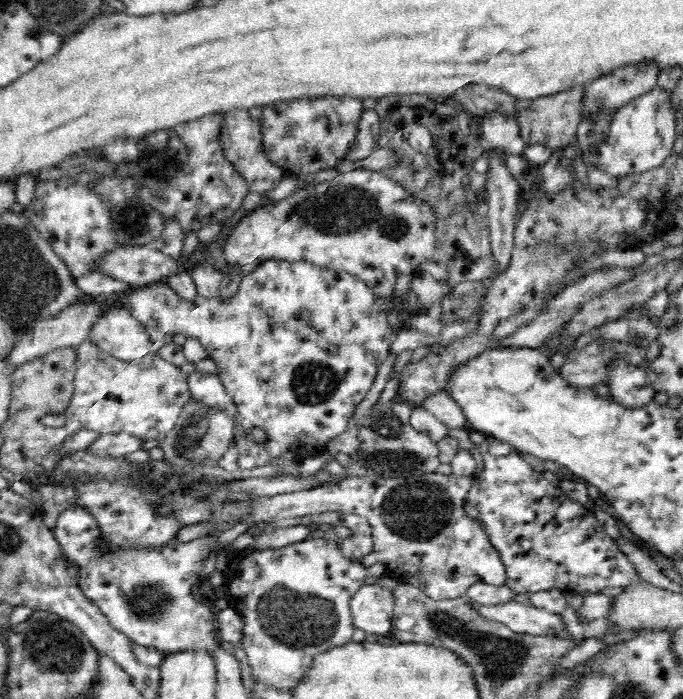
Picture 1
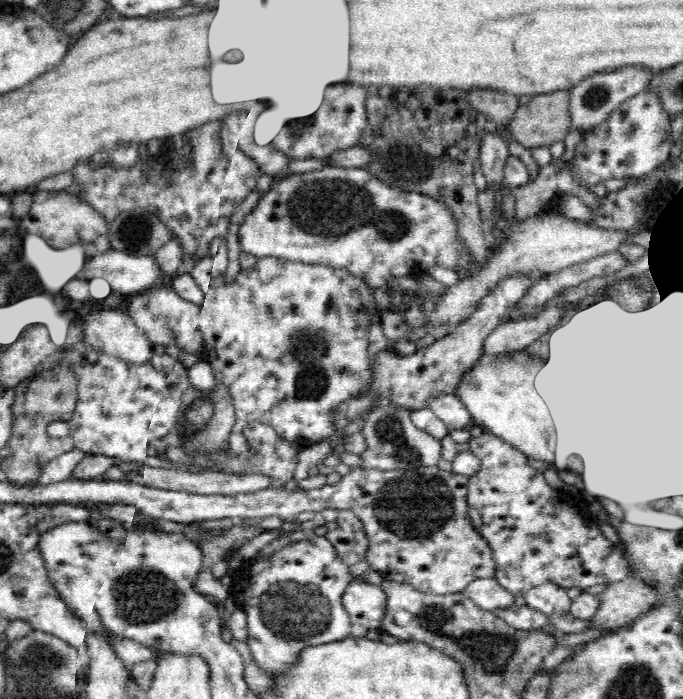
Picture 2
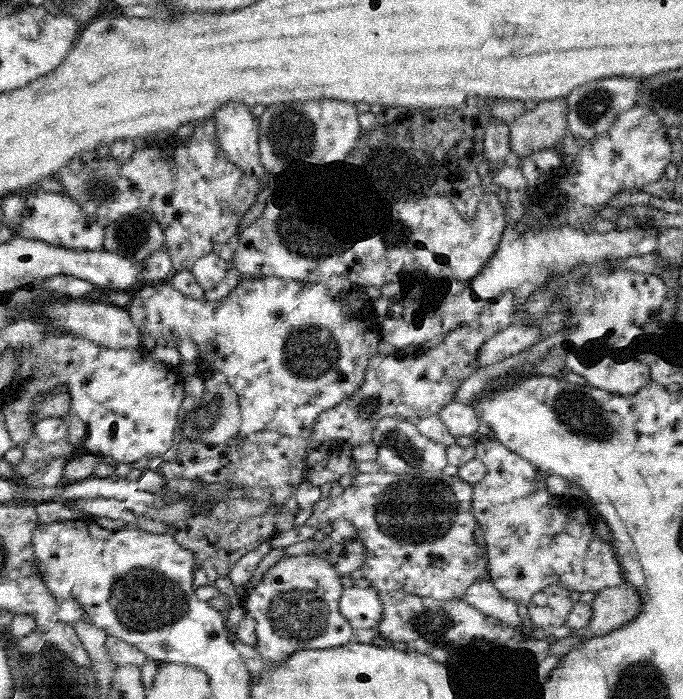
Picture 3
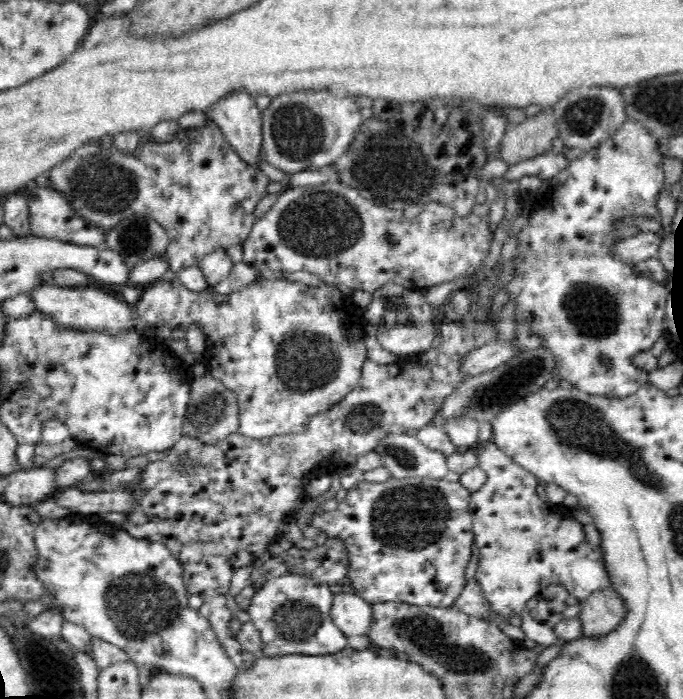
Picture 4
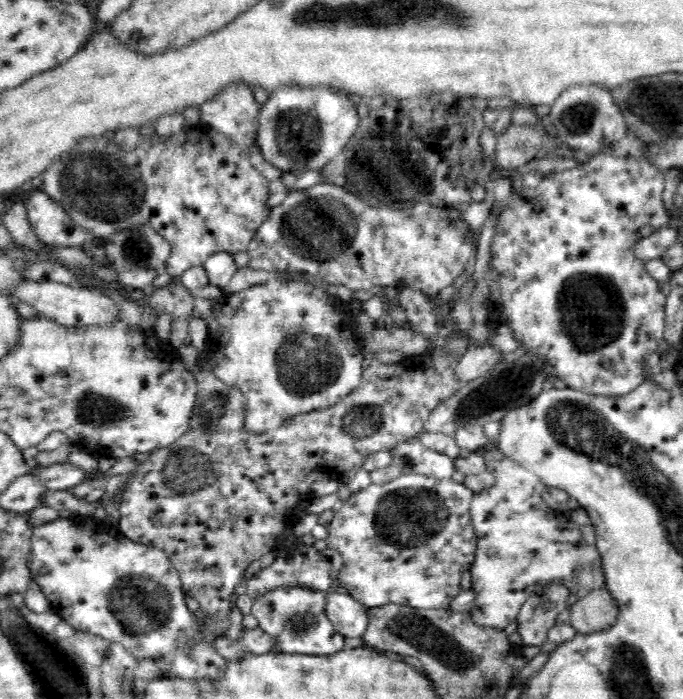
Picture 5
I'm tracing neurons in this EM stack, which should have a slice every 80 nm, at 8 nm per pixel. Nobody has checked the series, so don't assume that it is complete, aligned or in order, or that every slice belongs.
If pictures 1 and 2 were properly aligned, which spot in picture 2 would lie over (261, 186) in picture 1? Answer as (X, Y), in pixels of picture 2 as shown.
(270, 171)

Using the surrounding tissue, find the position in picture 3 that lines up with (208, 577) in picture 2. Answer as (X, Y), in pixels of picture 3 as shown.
(210, 581)

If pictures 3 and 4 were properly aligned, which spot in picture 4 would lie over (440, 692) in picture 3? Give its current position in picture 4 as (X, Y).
(435, 698)

